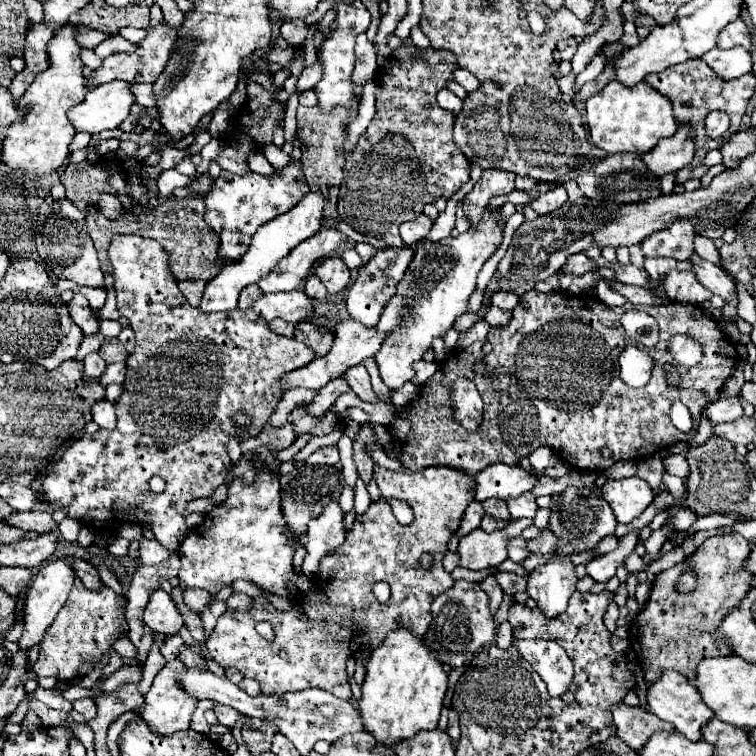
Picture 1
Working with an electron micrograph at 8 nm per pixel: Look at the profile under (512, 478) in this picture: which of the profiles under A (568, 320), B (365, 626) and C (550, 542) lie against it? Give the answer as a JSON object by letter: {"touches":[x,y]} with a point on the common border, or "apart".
{"A":{"touches":[497,463]},"B":{"touches":[473,488]},"C":"apart"}

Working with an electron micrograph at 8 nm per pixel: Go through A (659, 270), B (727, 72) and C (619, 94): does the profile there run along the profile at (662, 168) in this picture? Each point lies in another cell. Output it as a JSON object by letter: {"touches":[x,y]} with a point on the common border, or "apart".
{"A":"apart","B":"apart","C":{"touches":[659,142]}}

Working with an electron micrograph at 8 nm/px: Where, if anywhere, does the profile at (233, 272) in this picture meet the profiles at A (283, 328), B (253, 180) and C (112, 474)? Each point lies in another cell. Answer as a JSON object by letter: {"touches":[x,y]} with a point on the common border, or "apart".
{"A":"apart","B":{"touches":[266,223]},"C":{"touches":[215,312]}}

